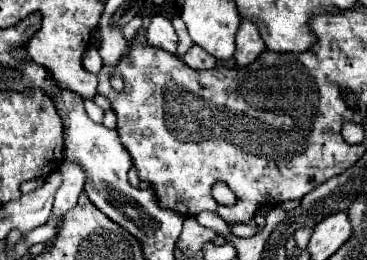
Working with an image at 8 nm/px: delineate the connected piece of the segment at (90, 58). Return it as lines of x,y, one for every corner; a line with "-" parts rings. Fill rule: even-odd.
88,47
88,51
86,51
84,57
82,57
82,65
84,65
84,69
88,69
90,73
98,73
98,71
100,71
102,61
100,61
100,55
98,55
96,47

